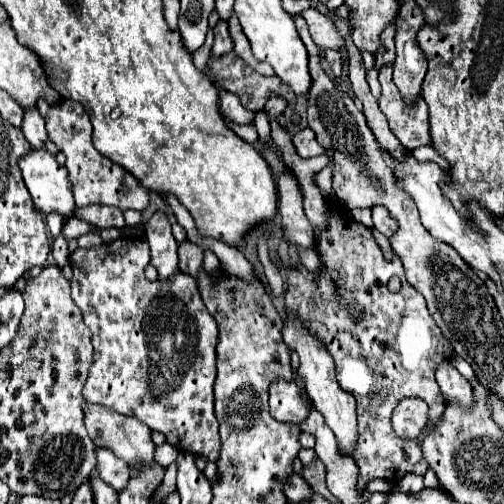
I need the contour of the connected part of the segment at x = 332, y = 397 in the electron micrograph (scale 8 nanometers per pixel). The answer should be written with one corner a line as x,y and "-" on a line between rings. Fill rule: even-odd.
288,319
284,329
282,329
282,335
284,335
284,343
296,351
300,355
300,367
296,369
298,375
306,381
306,393
310,395
314,407
322,413
326,425
332,429
336,441
338,441
338,453
340,455
350,455
354,449
356,449
356,443
358,443
358,427
356,427
356,399
352,393
344,391
338,381
336,381
336,373
334,373
334,361
330,357
330,353
324,349
324,345
314,337
310,335
302,323
296,319

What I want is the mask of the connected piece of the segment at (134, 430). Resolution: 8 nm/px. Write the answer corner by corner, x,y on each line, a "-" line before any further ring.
88,405
84,409
84,415
86,415
84,423
86,423
88,435
90,435
90,439
94,441
96,447
110,449
116,457
120,457
128,465
132,465
134,471
142,471
146,467
158,465
156,459
154,459
156,445
152,441
152,431
144,423
136,421
134,417
124,417
120,413
114,413
112,409
106,409
106,407
100,407
100,405

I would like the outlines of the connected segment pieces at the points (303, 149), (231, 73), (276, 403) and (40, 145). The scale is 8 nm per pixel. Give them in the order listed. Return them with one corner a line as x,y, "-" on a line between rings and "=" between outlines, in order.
302,127
294,137
294,147
298,151
300,157
316,157
316,155
322,155
324,149
318,145
316,137
314,137
314,131
310,127
=
234,51
224,57
208,59
208,67
216,73
216,81
230,93
236,93
248,111
264,111
270,95
284,97
290,105
296,101
294,91
278,77
264,77
246,65
=
274,381
270,385
270,413
278,421
296,424
300,424
308,415
308,401
302,397
294,381
=
36,109
24,111
24,123
22,123
22,133
26,141
32,145
32,149
44,149
44,143
48,139
44,119

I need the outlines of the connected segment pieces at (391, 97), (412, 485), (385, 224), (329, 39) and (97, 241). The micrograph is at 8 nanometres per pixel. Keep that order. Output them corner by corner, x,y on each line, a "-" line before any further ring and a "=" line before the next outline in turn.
384,67
380,71
380,85
382,85
382,97
380,97
380,109
388,117
392,133
406,145
408,151
428,145
430,133
428,133
428,107
422,101
422,97
408,107
398,87
392,83
392,67
=
408,473
406,477
402,477
402,481
398,481
398,489
406,491
406,493
418,493
418,491
422,491
422,487
424,487
422,477
414,475
414,473
=
372,207
372,223
386,237
390,237
396,231
396,221
388,215
384,207
=
304,11
302,15
304,15
304,19
310,27
310,35
318,47
346,51
346,41
342,41
342,35
338,33
338,29
334,29
334,21
326,21
326,17
320,15
318,11
=
92,231
92,233
78,237
78,247
94,247
94,245
102,245
102,237
98,231

